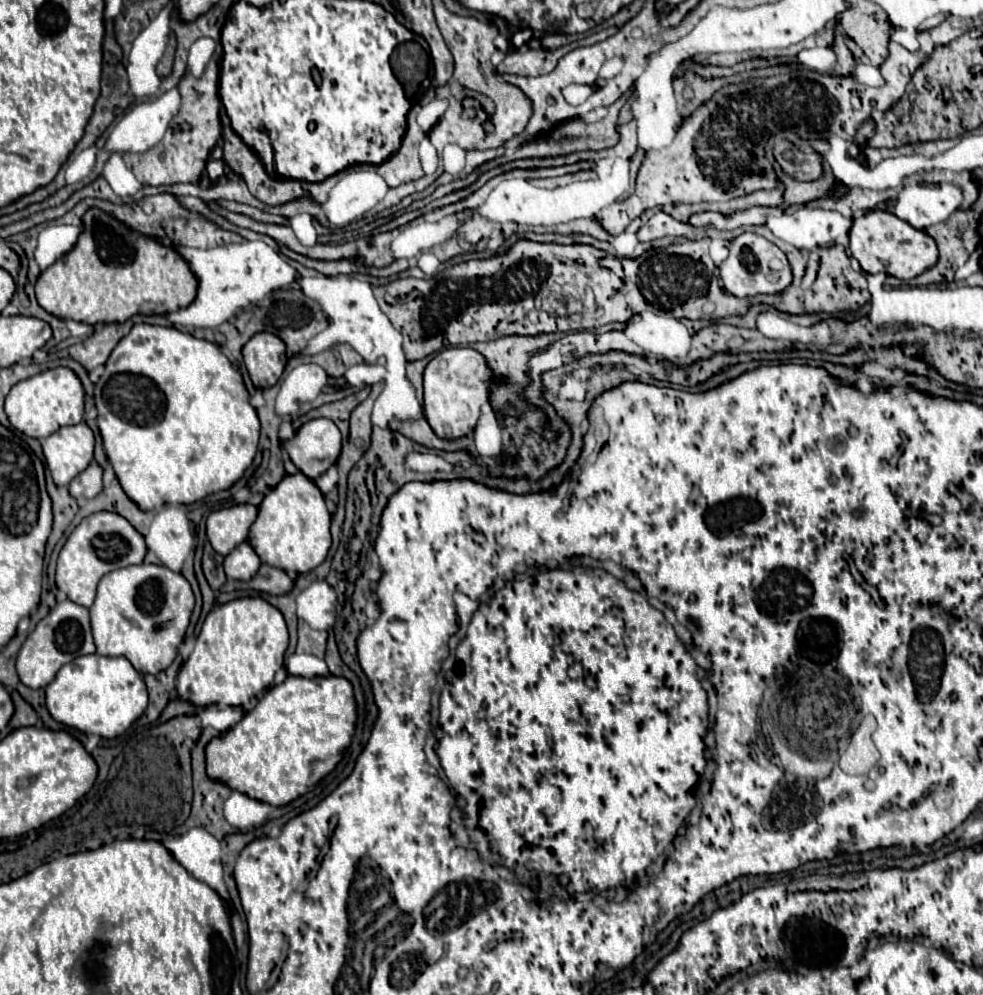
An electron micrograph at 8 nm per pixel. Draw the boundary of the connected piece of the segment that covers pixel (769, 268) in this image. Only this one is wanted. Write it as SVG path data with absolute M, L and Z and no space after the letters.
M740 233L730 241L730 255L718 265L724 289L736 297L752 297L758 293L778 293L792 281L792 271L786 255L768 239L756 233Z

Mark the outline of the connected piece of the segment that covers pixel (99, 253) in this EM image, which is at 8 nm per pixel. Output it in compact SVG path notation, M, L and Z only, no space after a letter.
M98 207L86 209L86 213L82 215L82 225L84 231L78 237L76 245L70 249L70 253L66 253L54 265L44 269L36 281L36 299L48 313L64 321L74 319L90 325L108 321L122 323L128 317L140 313L144 303L152 303L156 307L156 313L166 313L178 311L194 301L198 291L198 279L194 277L190 265L182 259L182 255L174 247L168 247L150 235L134 231L124 221L116 219L110 213L104 213Z

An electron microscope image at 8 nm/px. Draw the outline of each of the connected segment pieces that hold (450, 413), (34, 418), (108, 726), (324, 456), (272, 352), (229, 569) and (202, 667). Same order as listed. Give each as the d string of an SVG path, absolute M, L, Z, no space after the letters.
M446 347L424 369L424 417L438 437L456 439L474 431L480 405L488 399L490 369L484 357L470 347Z
M54 367L42 371L26 381L16 383L6 397L6 413L10 423L28 437L44 439L64 425L76 425L82 421L84 411L84 387L78 375L68 367Z
M98 653L76 657L46 687L46 707L58 723L106 739L124 733L144 713L146 705L148 693L144 679L126 657L102 657Z
M312 419L304 423L292 439L284 441L284 449L292 463L310 479L316 479L340 455L340 431L330 419Z
M256 333L242 347L242 355L252 383L260 389L272 387L286 367L284 341L274 333Z
M244 541L242 545L236 545L232 553L224 557L224 571L230 579L252 579L252 575L260 567L260 557L254 553L254 549Z
M240 597L232 599L228 603L222 603L214 607L208 617L204 619L204 625L200 629L200 635L196 639L194 651L188 657L188 663L182 665L176 689L178 695L184 701L196 703L196 705L246 705L250 699L260 697L266 687L272 685L276 671L284 663L284 653L288 649L288 627L282 617L282 613L270 605L262 597Z

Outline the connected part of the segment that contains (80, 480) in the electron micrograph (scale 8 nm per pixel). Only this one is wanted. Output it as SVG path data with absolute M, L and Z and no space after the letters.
M92 461L78 477L74 477L74 481L70 481L68 485L72 497L96 497L102 491L102 467Z

